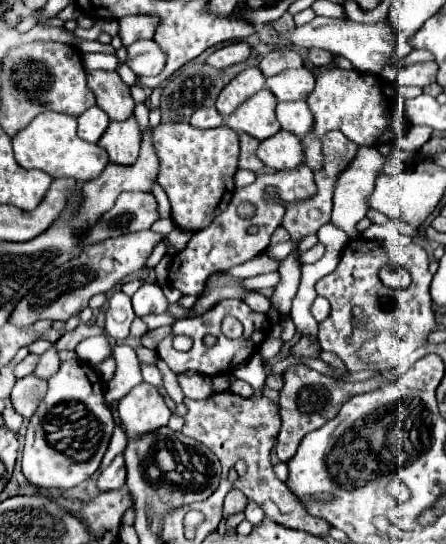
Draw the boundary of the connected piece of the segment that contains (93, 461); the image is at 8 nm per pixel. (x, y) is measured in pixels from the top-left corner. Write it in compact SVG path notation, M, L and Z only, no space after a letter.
M63 362L59 372L49 378L49 390L25 434L23 474L31 484L37 488L73 488L99 470L115 428L103 394L103 380L85 362Z

